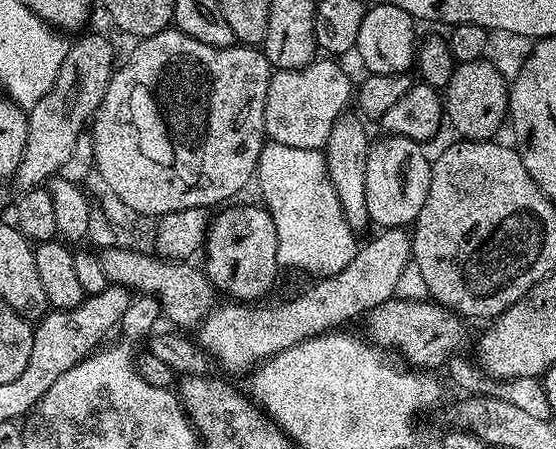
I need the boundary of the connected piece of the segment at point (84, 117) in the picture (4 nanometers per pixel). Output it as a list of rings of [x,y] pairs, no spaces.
[[[86,34],[68,45],[57,80],[53,80],[49,92],[45,92],[45,96],[30,107],[27,116],[29,136],[25,140],[25,152],[17,175],[20,187],[42,187],[62,171],[59,169],[75,154],[79,133],[82,130],[84,133],[85,127],[94,119],[101,100],[105,100],[105,88],[109,88],[109,80],[117,69],[115,46],[103,34]]]

